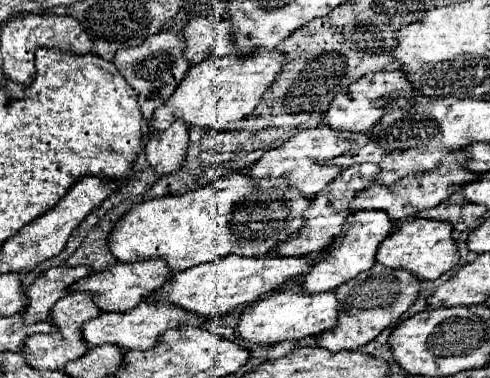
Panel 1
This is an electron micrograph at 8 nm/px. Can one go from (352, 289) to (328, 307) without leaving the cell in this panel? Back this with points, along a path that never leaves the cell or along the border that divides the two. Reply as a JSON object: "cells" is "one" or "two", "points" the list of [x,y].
{"cells":"two","points":[[317,336],[321,332],[326,332],[337,323],[339,301],[334,290]]}

